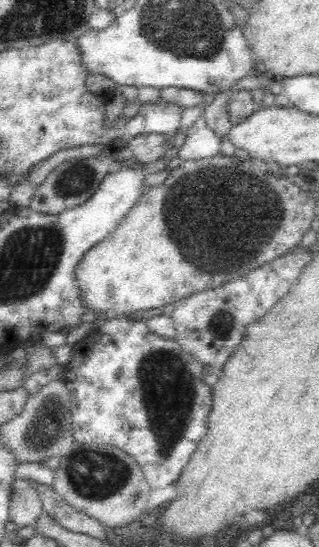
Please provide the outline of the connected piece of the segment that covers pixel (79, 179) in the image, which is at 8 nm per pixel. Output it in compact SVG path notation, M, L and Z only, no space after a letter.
M86 157L86 159L68 159L54 167L50 174L34 189L34 194L26 208L38 213L58 215L70 208L81 206L100 189L110 171L113 170L113 161L107 157Z

